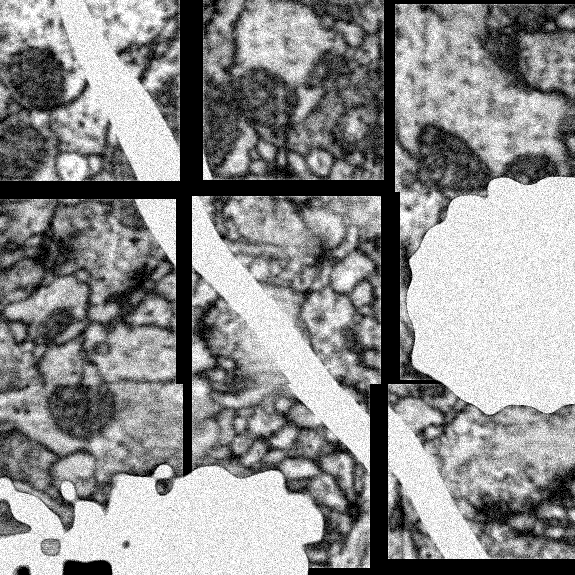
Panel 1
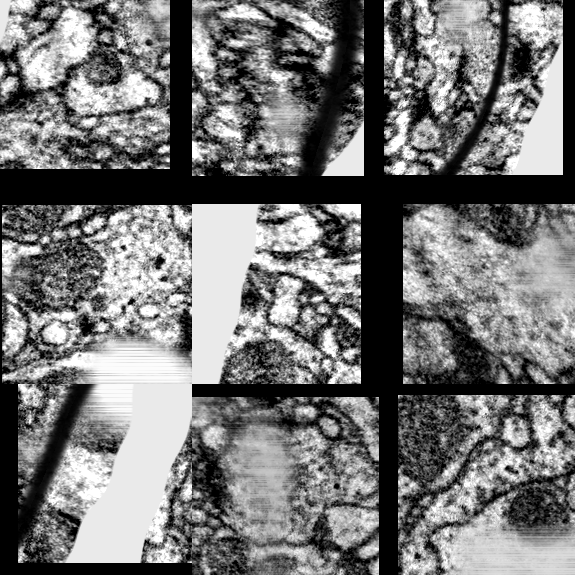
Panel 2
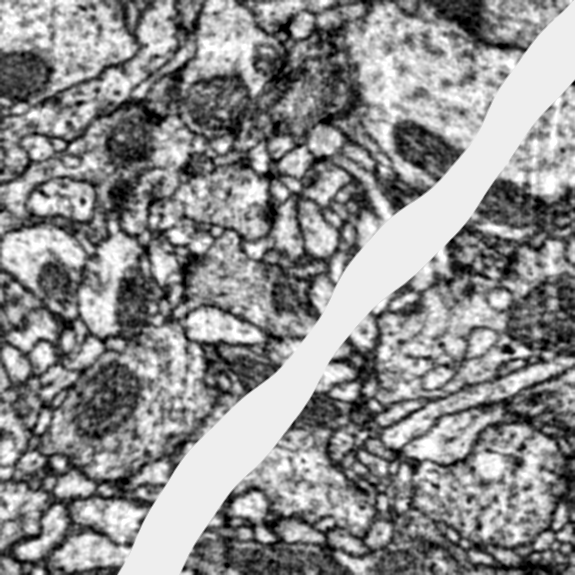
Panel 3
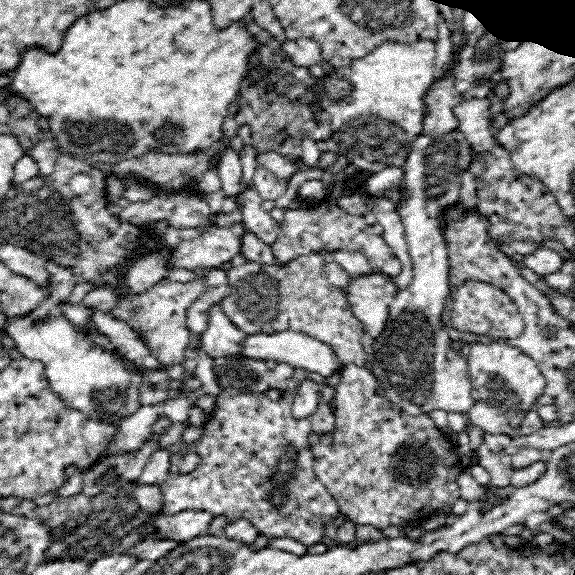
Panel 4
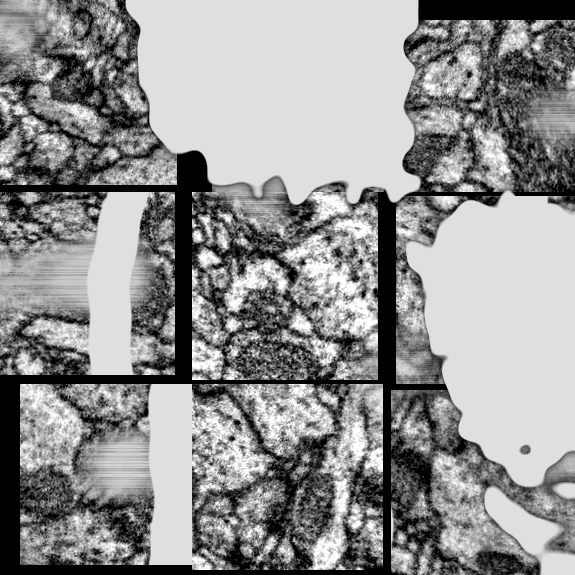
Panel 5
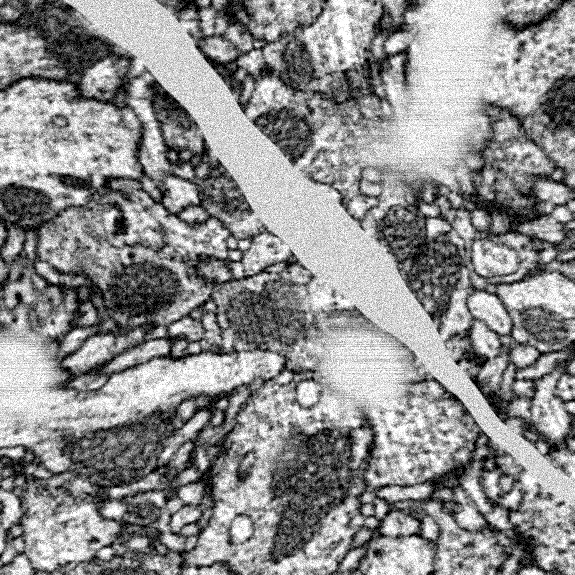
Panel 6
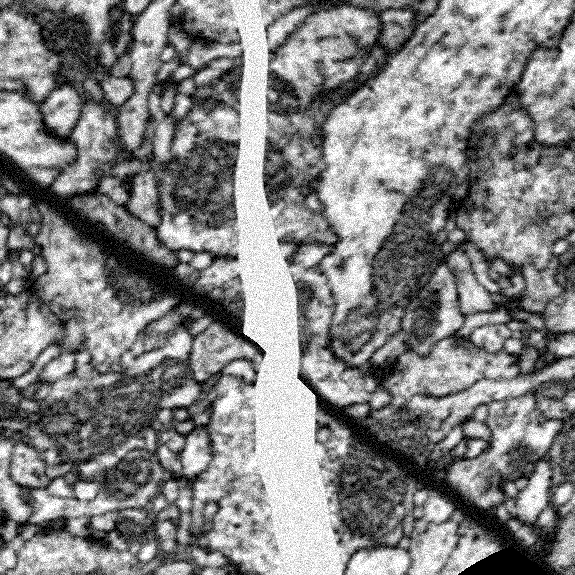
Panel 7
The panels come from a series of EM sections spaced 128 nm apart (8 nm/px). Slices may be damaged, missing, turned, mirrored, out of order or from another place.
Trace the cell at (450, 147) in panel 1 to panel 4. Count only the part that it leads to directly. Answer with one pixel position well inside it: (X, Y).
(132, 79)

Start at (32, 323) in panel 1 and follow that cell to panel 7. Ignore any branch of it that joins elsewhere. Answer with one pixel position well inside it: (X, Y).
(571, 311)

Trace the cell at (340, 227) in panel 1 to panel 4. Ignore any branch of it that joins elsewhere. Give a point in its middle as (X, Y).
(216, 246)

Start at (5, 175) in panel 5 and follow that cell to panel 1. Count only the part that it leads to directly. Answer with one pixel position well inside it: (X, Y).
(147, 354)

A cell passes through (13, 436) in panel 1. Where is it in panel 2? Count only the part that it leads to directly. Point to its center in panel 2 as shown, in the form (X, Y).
(309, 323)

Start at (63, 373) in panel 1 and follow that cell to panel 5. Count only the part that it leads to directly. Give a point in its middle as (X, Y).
(524, 152)

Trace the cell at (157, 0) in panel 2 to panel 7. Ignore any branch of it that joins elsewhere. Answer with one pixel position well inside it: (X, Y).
(453, 366)

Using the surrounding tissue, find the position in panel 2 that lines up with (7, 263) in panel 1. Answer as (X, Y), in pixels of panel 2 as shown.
(153, 140)

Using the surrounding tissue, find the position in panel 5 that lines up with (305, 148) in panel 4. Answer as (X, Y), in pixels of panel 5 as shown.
(102, 522)

